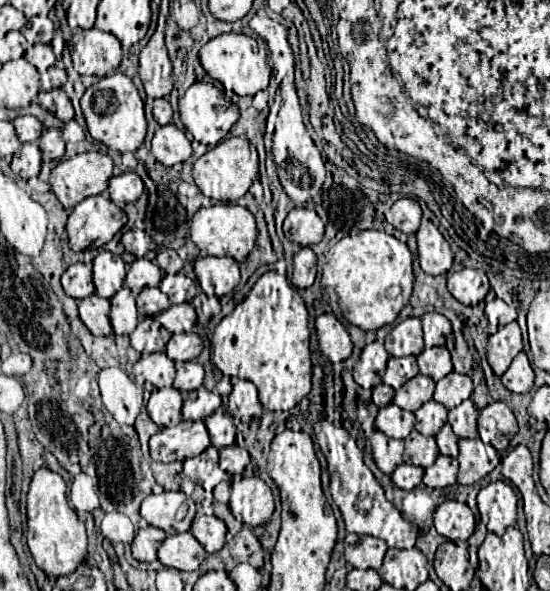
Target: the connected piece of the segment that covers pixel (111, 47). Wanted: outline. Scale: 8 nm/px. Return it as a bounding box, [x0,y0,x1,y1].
[70,27,122,77]

